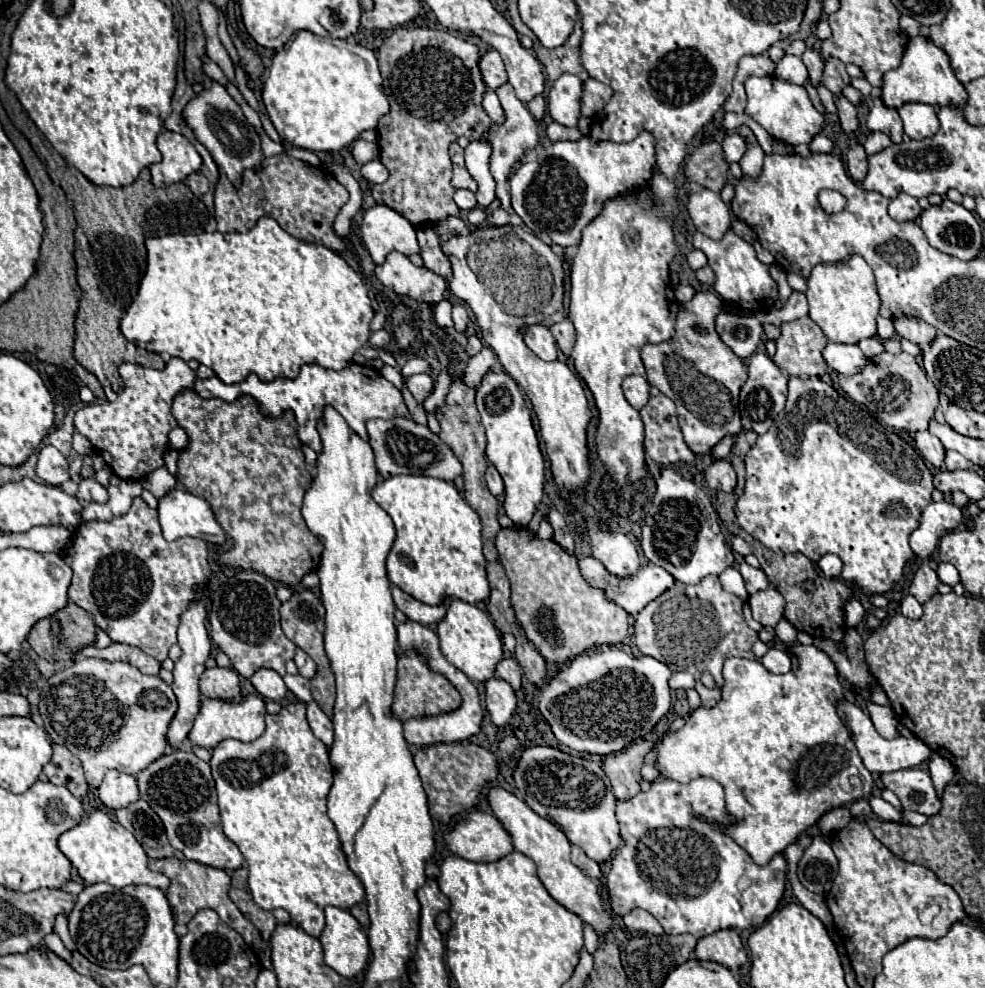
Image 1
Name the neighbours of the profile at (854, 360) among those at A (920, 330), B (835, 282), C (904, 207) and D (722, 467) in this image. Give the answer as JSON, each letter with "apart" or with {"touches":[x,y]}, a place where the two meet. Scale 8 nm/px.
{"A":"apart","B":{"touches":[843,343]},"C":"apart","D":"apart"}

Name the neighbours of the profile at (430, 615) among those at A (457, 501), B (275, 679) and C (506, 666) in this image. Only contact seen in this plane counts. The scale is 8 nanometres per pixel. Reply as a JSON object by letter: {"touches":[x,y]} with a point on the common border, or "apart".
{"A":{"touches":[418,599]},"B":"apart","C":"apart"}

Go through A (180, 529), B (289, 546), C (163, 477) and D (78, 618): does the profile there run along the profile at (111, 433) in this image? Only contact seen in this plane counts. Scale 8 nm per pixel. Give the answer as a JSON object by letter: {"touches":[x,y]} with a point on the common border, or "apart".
{"A":"apart","B":{"touches":[173,400]},"C":{"touches":[151,472]},"D":"apart"}

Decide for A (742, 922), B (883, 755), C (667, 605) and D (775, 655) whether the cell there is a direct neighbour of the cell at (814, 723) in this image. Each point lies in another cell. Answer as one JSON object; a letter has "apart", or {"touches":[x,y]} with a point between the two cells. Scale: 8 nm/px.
{"A":{"touches":[740,845]},"B":{"touches":[852,739]},"C":{"touches":[722,678]},"D":{"touches":[778,673]}}

